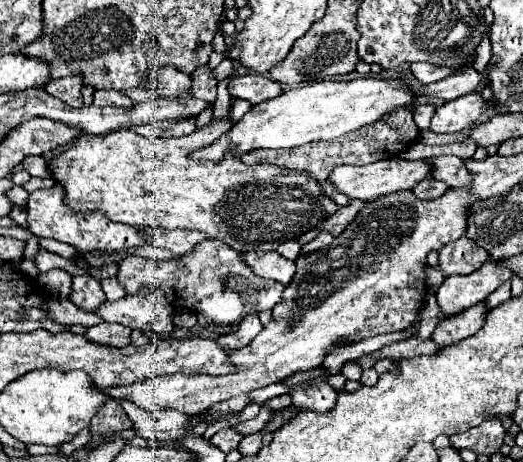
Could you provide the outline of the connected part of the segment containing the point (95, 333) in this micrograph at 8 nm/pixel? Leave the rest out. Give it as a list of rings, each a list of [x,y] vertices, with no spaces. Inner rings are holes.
[[[101,322],[101,324],[95,324],[95,326],[89,326],[85,336],[97,344],[107,344],[107,346],[127,346],[131,340],[129,340],[129,334],[131,334],[131,328],[127,326],[121,326],[121,324],[107,324],[107,322]]]

